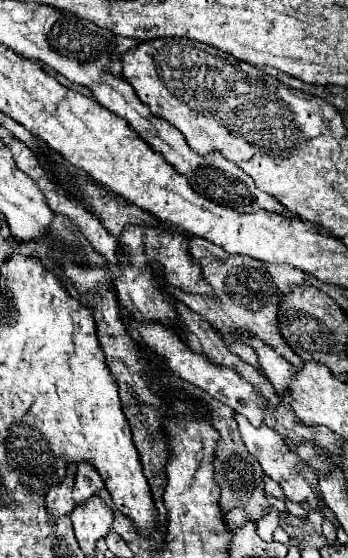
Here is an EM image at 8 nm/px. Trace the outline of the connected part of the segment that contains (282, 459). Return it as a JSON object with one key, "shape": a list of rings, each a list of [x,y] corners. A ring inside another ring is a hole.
{"shape":[[[236,413],[236,421],[238,421],[240,435],[242,435],[242,441],[244,441],[246,449],[248,449],[248,453],[258,459],[258,463],[262,465],[262,469],[264,469],[266,475],[270,475],[274,481],[280,483],[280,487],[282,487],[282,491],[286,493],[286,497],[292,499],[292,501],[296,501],[296,503],[310,501],[312,507],[314,507],[316,511],[320,511],[320,507],[318,507],[318,503],[316,503],[316,497],[318,497],[318,493],[320,493],[316,475],[314,475],[312,471],[308,471],[308,469],[296,471],[296,465],[298,465],[300,457],[286,447],[286,443],[282,441],[280,433],[276,433],[272,427],[268,427],[268,425],[264,425],[264,423],[262,423],[260,427],[254,427],[252,423],[246,421],[246,417],[242,417],[242,415],[238,415],[238,413]]]}

